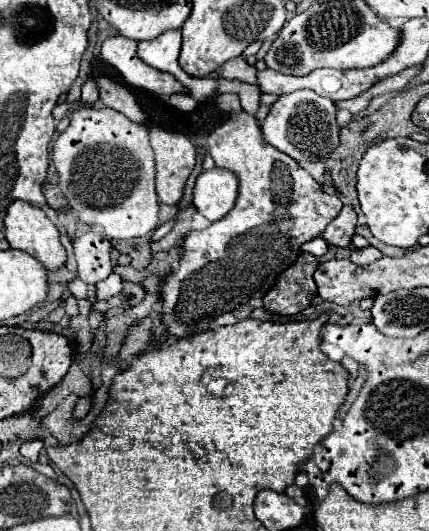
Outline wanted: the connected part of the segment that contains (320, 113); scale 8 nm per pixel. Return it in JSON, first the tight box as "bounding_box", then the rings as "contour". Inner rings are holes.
{"bounding_box":[263,90,339,162],"contour":[[[297,90],[283,94],[269,110],[263,126],[263,138],[277,150],[289,154],[297,162],[321,162],[339,146],[339,126],[335,122],[335,104],[313,90]]]}

